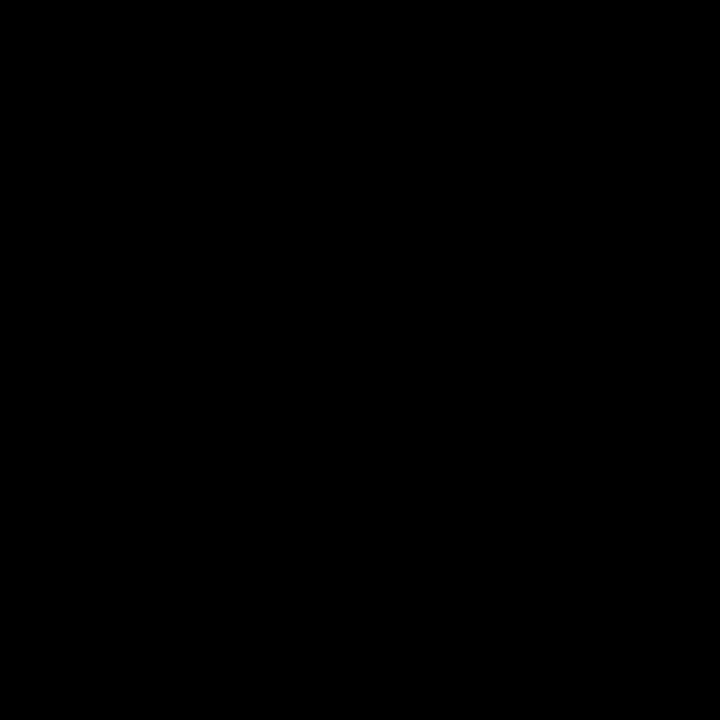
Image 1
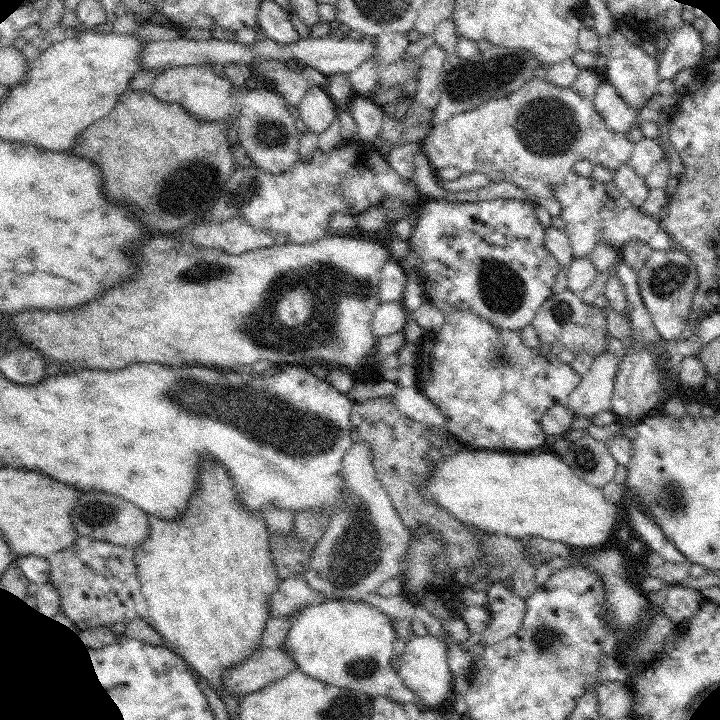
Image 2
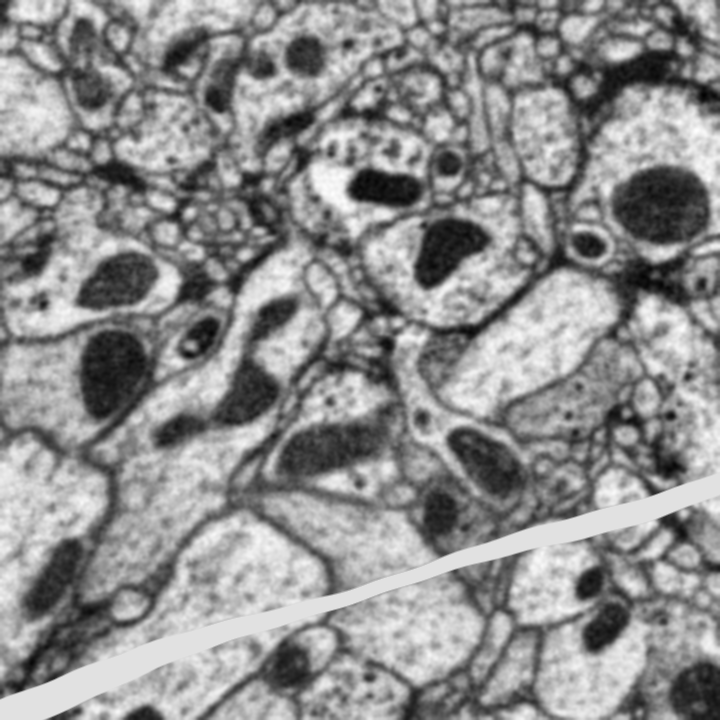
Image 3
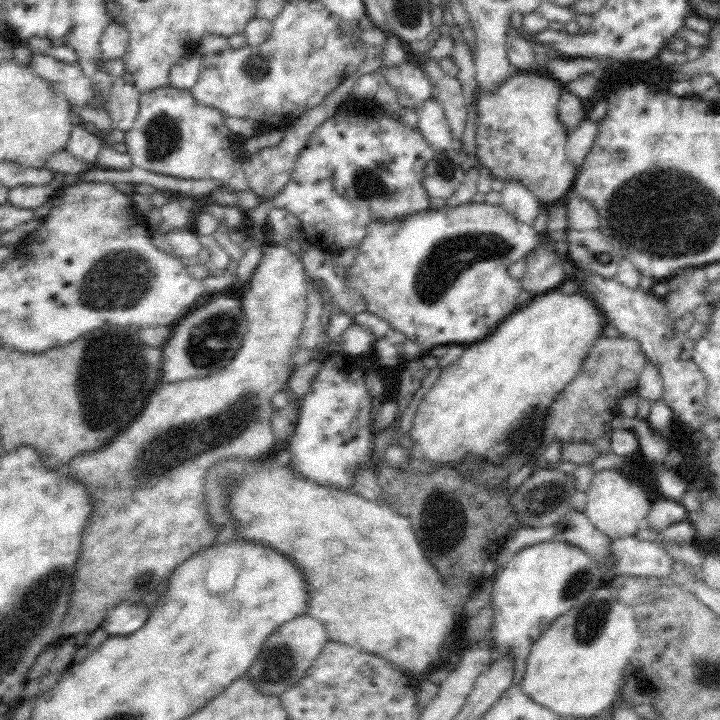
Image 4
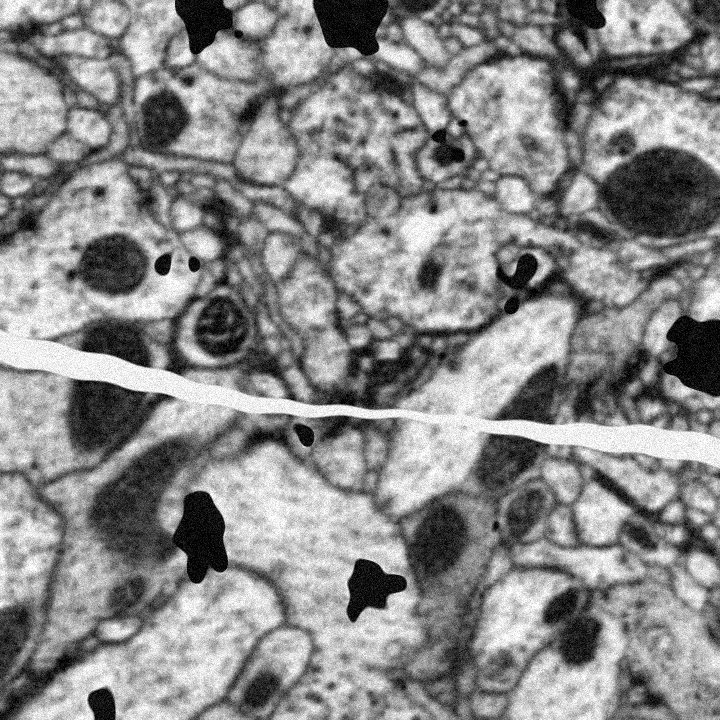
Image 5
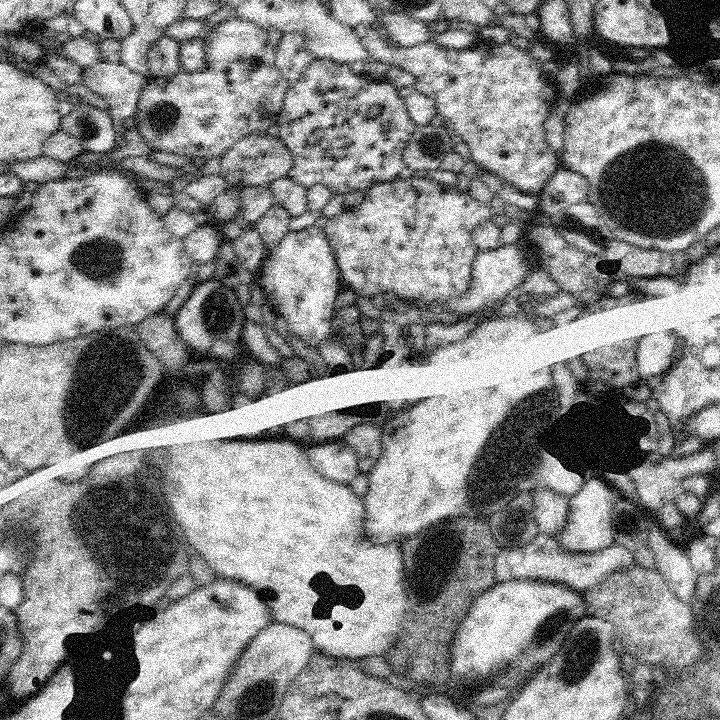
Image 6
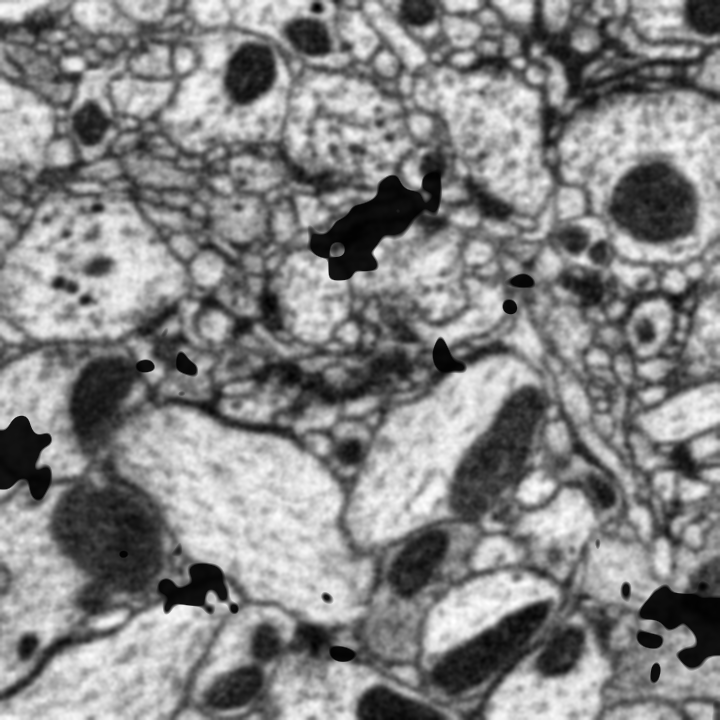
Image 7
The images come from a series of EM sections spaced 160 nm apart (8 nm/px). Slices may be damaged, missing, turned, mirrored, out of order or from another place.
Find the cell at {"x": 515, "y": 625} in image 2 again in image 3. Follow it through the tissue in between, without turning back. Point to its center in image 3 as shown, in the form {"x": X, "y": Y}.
{"x": 648, "y": 398}

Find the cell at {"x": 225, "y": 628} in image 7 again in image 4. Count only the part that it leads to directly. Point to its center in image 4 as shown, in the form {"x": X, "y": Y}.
{"x": 290, "y": 651}

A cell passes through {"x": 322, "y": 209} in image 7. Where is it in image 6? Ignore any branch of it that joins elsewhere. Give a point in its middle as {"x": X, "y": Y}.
{"x": 292, "y": 195}

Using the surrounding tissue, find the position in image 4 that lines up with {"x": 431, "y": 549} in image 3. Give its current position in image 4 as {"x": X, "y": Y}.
{"x": 434, "y": 557}

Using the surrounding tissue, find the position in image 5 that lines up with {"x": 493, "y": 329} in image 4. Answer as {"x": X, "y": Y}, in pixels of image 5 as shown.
{"x": 495, "y": 319}

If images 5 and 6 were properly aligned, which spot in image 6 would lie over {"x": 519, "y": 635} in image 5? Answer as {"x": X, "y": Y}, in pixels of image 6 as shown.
{"x": 526, "y": 641}

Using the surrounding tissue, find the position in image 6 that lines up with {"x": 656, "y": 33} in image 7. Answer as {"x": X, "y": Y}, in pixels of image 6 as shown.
{"x": 652, "y": 19}

